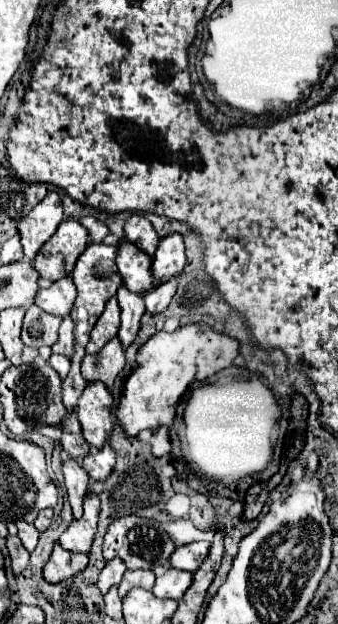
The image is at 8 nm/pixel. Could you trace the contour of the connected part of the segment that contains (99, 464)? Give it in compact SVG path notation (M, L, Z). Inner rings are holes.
M105 443L101 449L93 449L87 457L83 457L83 467L97 481L107 479L109 473L113 471L113 465L115 465L115 451L109 443Z

